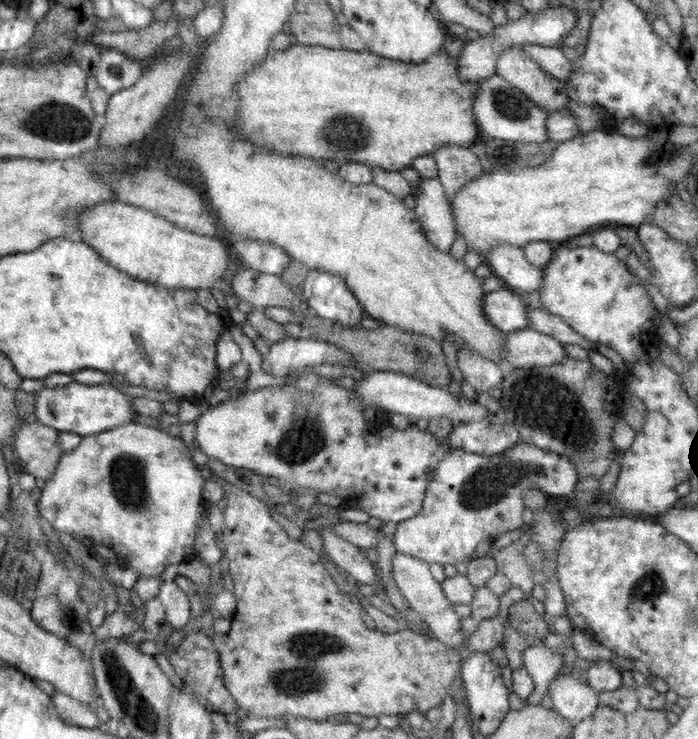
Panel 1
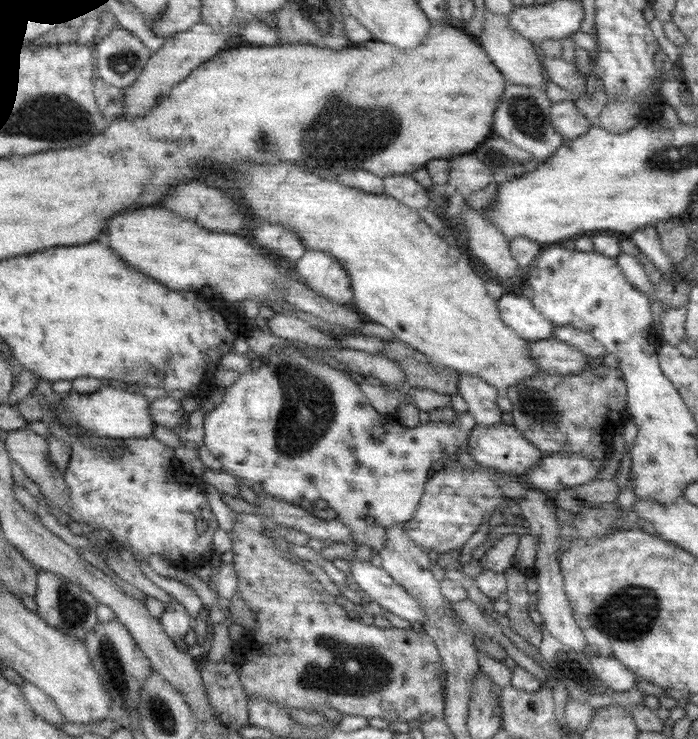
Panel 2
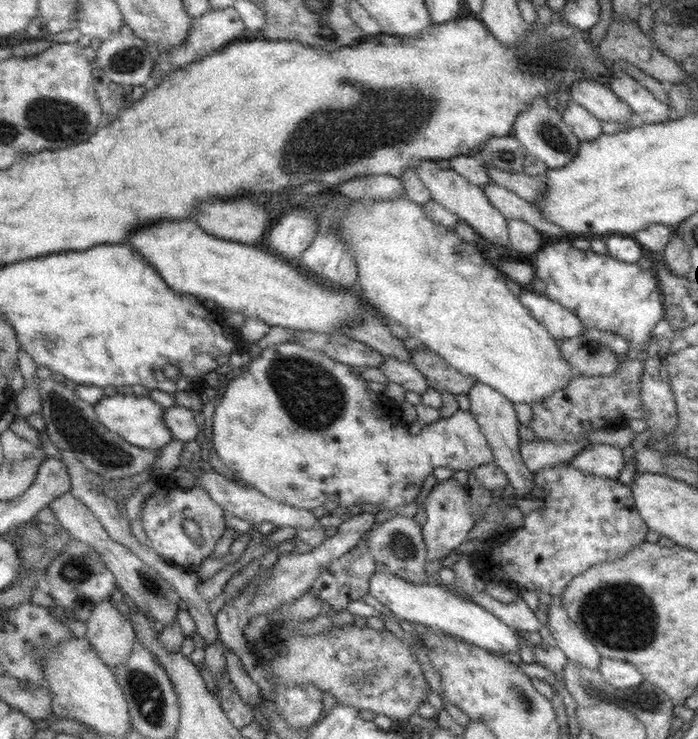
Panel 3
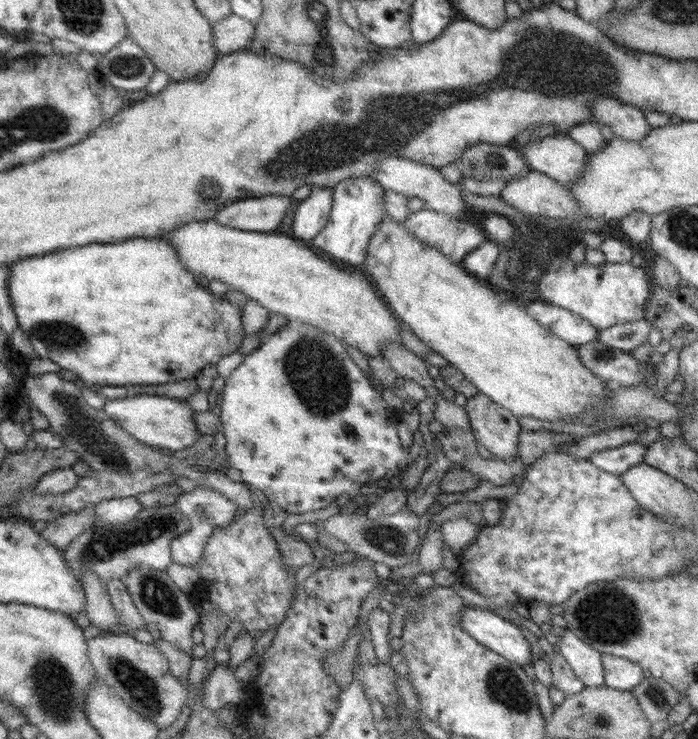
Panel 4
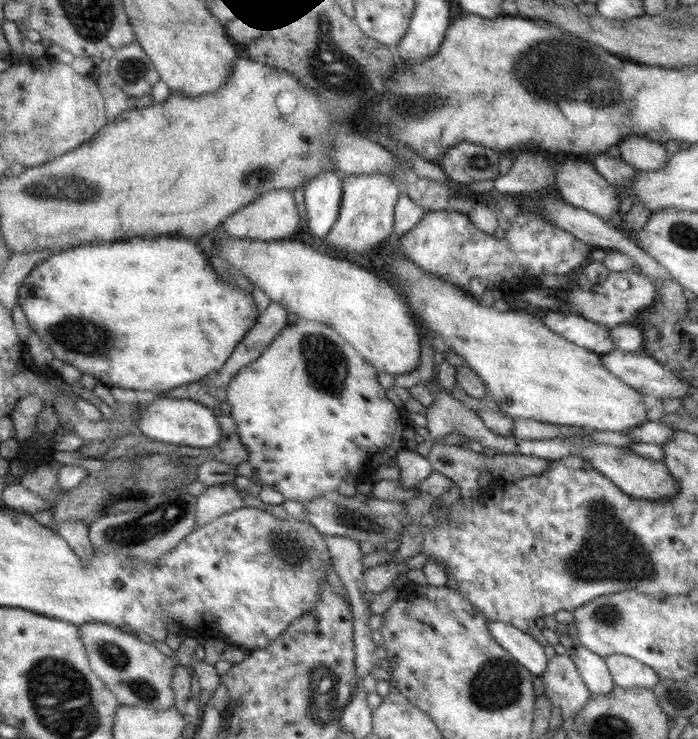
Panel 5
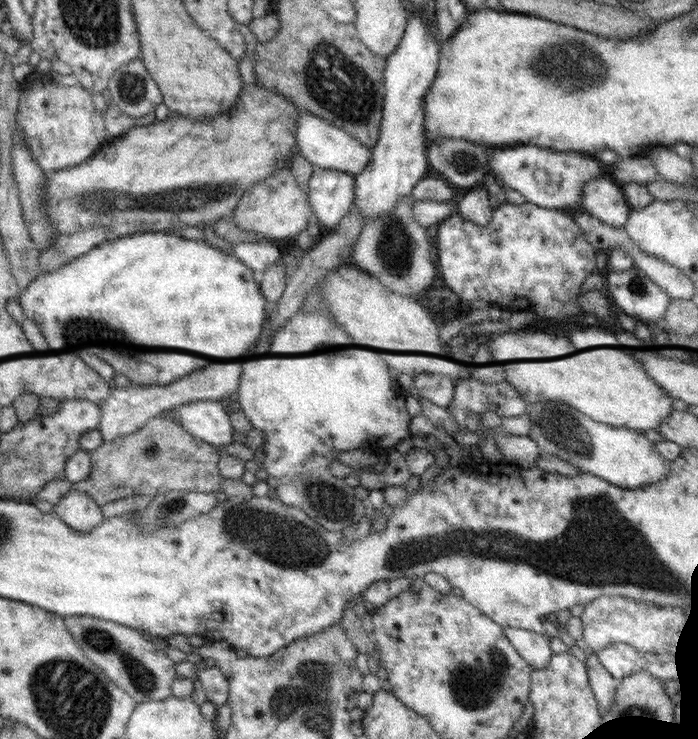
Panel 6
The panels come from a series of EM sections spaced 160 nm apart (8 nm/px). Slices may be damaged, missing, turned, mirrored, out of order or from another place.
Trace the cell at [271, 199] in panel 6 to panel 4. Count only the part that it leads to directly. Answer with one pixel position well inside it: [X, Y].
[262, 214]

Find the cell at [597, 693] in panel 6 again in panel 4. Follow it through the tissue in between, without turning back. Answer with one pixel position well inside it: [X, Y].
[586, 663]

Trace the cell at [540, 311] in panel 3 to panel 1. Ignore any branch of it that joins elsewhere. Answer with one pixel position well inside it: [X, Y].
[504, 310]

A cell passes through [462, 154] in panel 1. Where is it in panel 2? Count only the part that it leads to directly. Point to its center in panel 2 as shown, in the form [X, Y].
[467, 175]

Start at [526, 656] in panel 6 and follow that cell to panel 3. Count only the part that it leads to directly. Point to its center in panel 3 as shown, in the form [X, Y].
[429, 605]

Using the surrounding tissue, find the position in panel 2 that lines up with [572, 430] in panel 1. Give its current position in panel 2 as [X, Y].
[572, 434]

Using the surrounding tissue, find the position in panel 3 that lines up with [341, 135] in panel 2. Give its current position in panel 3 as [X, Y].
[343, 129]

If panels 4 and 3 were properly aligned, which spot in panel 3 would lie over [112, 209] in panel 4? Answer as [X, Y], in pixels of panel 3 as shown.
[113, 211]

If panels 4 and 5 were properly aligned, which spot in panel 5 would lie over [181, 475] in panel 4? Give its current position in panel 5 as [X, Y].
[181, 470]

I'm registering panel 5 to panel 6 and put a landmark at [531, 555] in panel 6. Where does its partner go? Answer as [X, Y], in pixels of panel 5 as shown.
[533, 561]

